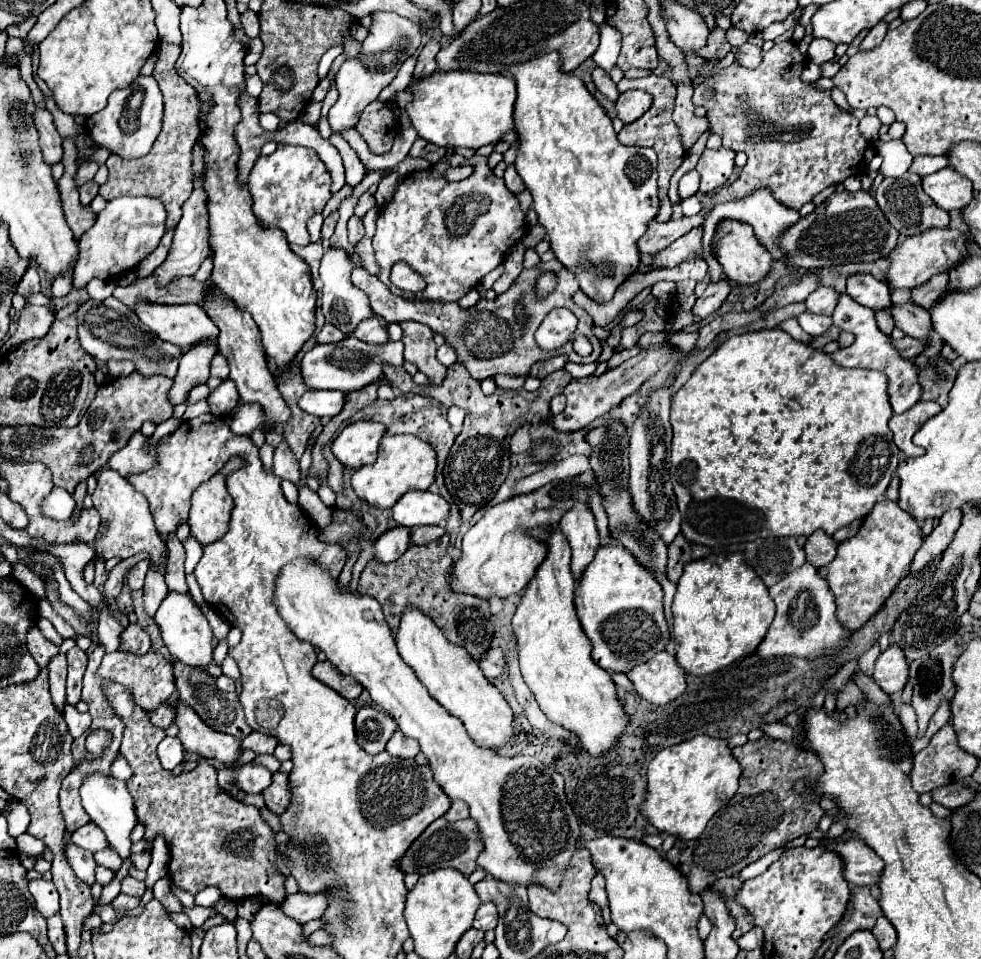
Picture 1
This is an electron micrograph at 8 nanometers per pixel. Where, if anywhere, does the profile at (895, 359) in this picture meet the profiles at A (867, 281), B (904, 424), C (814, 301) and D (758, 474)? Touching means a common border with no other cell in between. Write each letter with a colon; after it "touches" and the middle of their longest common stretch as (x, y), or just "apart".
A: touches (859, 303)
B: touches (908, 409)
C: touches (836, 305)
D: touches (869, 369)

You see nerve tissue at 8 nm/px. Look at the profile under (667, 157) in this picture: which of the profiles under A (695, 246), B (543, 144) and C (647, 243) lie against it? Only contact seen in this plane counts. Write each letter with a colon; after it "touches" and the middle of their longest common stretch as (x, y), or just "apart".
A: apart
B: touches (657, 167)
C: touches (662, 222)

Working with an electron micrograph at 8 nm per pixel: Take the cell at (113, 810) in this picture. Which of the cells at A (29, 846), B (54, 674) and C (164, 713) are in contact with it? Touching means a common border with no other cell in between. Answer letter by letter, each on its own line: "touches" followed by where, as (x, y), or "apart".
A: apart
B: apart
C: apart

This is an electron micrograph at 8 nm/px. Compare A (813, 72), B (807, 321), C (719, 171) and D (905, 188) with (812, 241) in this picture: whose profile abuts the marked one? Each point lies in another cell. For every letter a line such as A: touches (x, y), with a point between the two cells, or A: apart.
A: apart
B: apart
C: apart
D: touches (885, 217)

